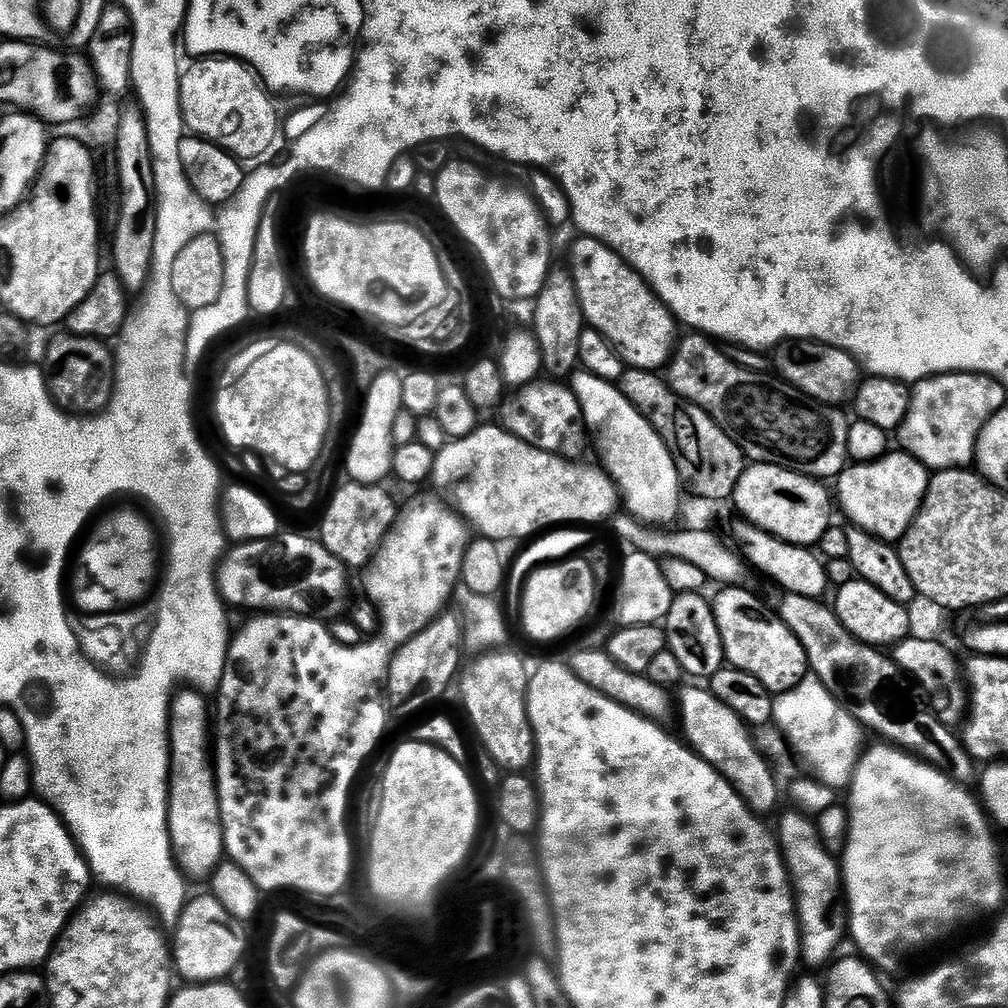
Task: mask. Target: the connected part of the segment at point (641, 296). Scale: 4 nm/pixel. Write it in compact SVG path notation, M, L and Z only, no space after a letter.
M607 246L592 247L596 248L590 249L589 252L578 253L576 261L572 264L572 280L576 283L574 299L580 306L580 312L584 315L587 327L593 333L603 336L609 345L620 353L620 359L629 369L649 374L656 374L667 369L678 344L677 321L665 308L664 303L657 300L655 292L644 283L639 272L625 264L611 248Z

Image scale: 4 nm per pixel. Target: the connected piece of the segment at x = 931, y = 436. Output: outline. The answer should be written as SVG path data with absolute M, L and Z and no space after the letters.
M988 386L992 388L952 388L949 392L928 392L925 396L920 396L912 404L912 417L908 420L908 428L912 431L912 448L910 448L911 455L915 456L925 468L928 469L929 473L932 474L948 474L953 470L964 470L968 463L973 463L974 457L978 452L978 445L981 443L982 429L985 427L988 415L995 410L1000 404L1000 392L1001 389L996 386Z

